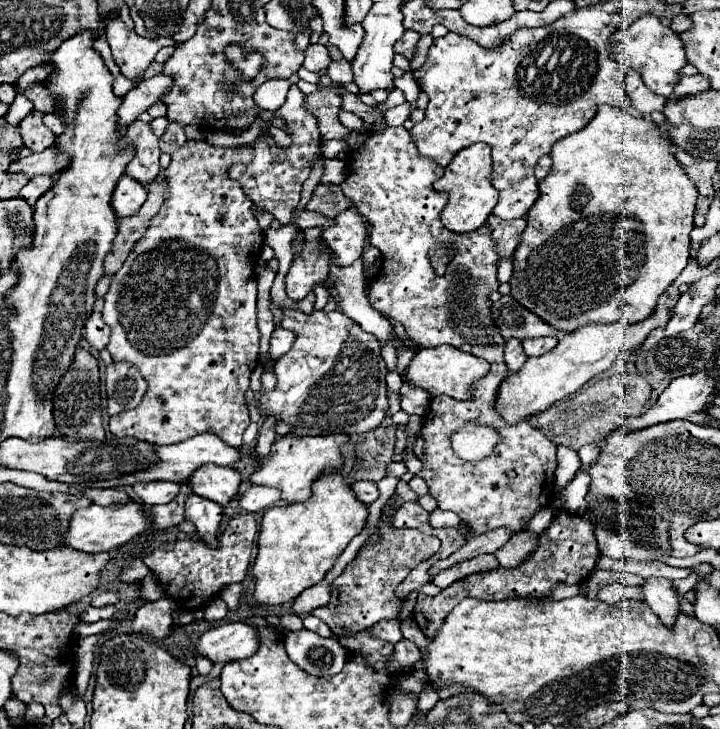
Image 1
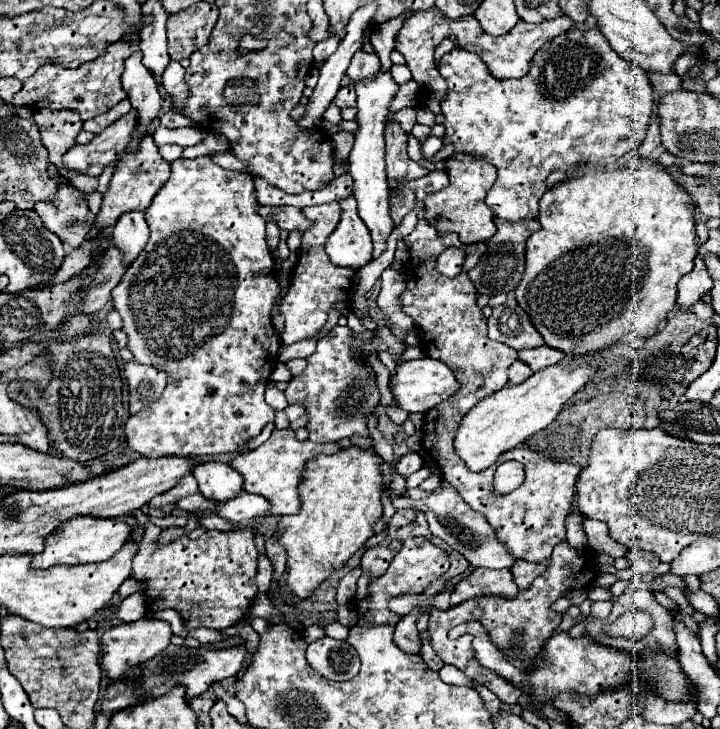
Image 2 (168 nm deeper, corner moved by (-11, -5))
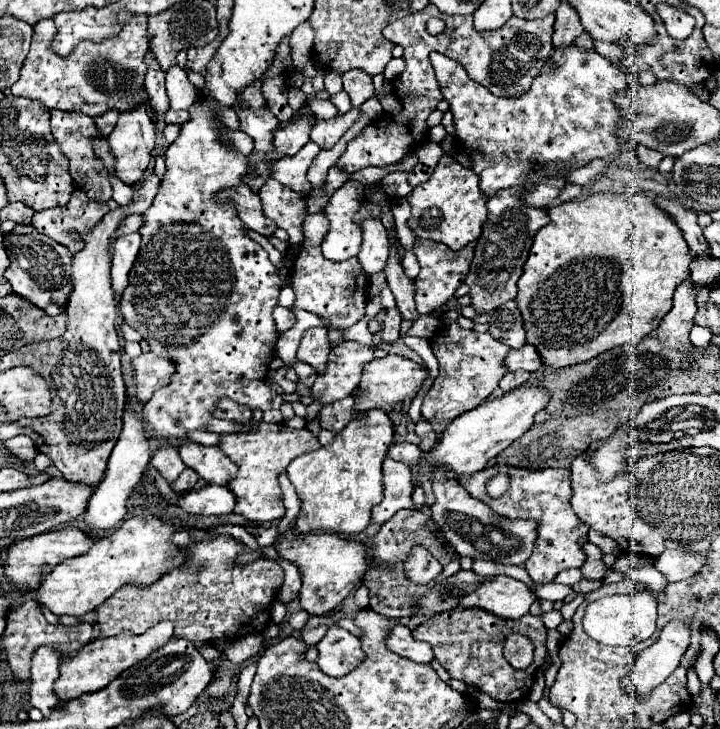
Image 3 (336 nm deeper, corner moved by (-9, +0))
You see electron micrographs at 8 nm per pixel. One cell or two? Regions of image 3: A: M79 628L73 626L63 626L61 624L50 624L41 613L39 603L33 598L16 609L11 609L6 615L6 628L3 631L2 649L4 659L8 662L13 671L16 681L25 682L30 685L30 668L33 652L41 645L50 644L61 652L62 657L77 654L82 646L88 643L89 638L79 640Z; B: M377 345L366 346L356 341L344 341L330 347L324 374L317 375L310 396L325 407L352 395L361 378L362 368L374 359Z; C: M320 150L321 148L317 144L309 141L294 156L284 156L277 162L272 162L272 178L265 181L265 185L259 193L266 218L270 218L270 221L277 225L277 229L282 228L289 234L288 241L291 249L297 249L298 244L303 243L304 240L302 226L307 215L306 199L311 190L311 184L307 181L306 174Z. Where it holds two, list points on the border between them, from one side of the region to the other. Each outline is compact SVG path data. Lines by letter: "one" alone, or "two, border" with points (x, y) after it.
A: one
B: one
C: two, border (272, 178), (274, 177), (291, 189), (306, 196)

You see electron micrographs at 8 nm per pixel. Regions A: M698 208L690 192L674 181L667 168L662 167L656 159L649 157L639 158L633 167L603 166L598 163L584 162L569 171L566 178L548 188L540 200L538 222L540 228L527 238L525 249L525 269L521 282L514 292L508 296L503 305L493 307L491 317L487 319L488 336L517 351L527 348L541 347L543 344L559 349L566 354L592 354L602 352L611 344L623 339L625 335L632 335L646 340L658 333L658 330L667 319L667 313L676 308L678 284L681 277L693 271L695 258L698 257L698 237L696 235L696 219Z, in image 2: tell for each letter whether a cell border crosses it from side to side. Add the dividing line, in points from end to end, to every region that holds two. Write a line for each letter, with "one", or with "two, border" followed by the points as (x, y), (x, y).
A: two, border (512, 293), (516, 302), (542, 337), (544, 343)

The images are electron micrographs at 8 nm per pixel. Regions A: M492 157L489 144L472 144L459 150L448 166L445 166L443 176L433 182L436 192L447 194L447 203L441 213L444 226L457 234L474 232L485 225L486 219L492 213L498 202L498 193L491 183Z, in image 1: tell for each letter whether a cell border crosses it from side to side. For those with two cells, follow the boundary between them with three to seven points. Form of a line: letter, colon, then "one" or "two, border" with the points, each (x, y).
A: one

